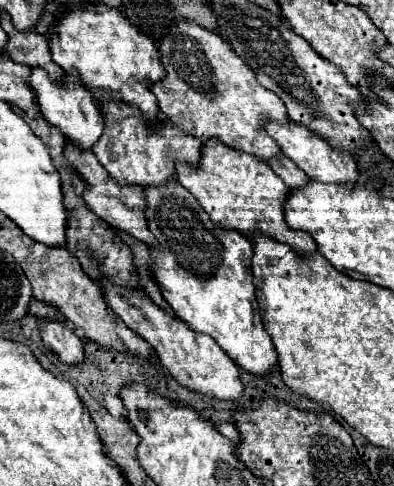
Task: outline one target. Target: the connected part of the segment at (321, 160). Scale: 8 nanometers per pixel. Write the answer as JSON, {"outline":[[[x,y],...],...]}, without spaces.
{"outline":[[[270,122],[270,124],[266,124],[266,132],[278,142],[282,152],[292,162],[296,162],[296,166],[300,170],[306,172],[306,176],[310,180],[322,182],[322,184],[356,184],[360,180],[360,172],[358,172],[356,160],[352,156],[348,156],[346,152],[334,150],[326,140],[322,140],[314,132],[306,130],[306,126],[296,124],[296,122],[288,122],[288,124]]]}

